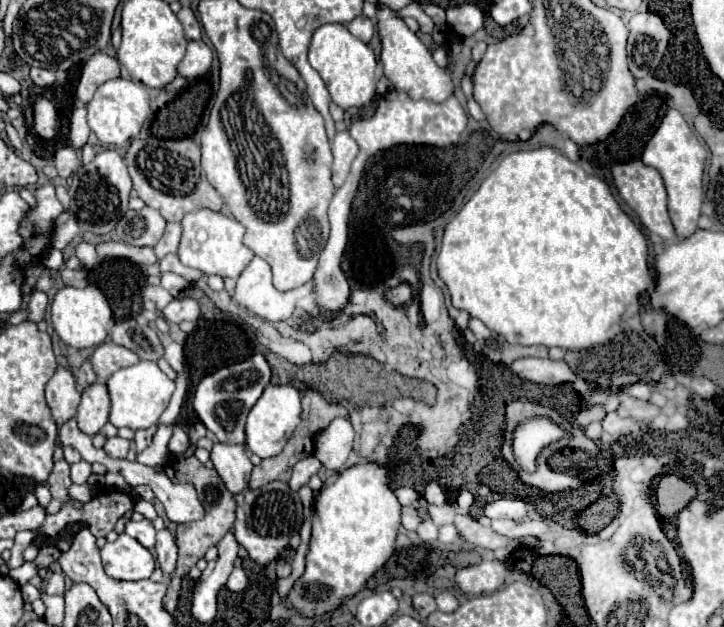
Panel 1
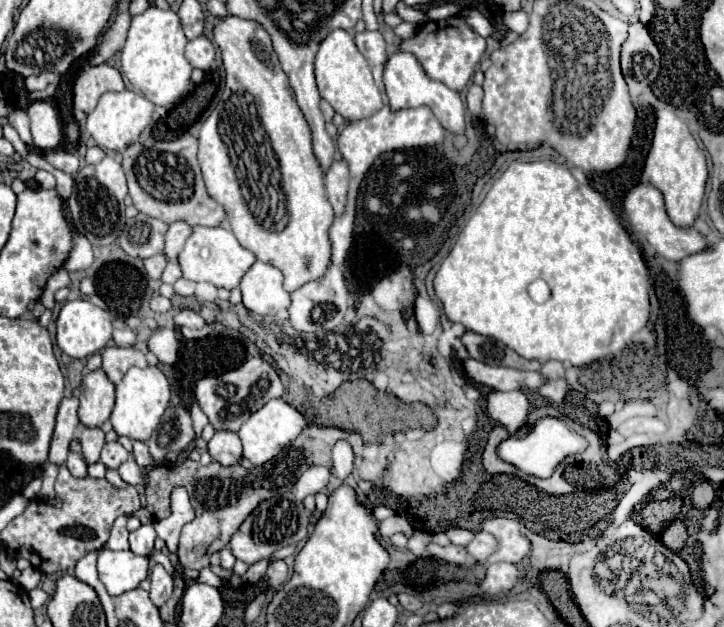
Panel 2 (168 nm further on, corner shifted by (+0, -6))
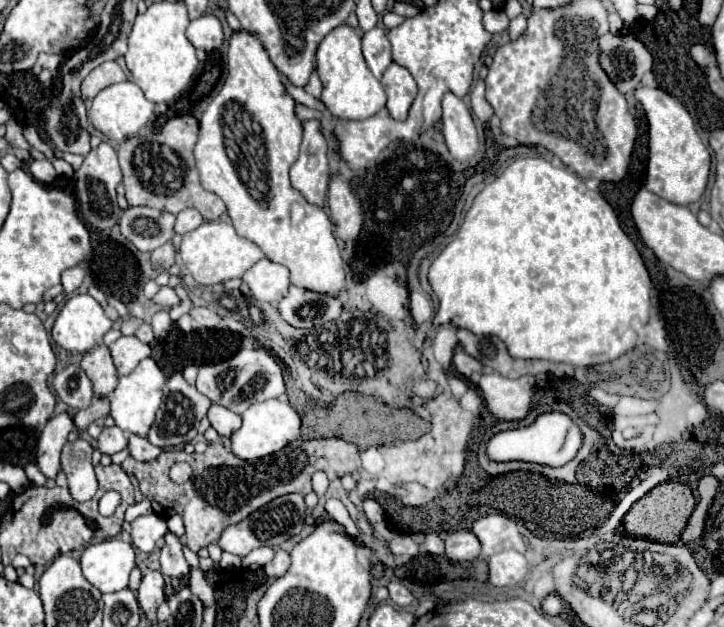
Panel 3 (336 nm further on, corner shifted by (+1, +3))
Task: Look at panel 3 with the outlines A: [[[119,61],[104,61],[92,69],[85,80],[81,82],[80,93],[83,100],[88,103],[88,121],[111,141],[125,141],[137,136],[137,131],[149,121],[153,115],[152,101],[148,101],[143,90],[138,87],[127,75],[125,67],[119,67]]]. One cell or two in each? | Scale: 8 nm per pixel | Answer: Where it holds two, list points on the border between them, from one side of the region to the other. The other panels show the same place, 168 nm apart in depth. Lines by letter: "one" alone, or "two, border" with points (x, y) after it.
A: two, border (128, 79), (105, 86), (88, 103)

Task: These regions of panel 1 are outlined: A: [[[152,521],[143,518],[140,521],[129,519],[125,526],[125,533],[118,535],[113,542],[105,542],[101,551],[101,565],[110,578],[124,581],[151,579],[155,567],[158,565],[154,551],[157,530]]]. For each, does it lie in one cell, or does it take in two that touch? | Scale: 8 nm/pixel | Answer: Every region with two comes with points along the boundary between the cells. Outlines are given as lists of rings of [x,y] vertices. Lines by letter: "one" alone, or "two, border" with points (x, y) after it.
A: two, border (125, 533), (134, 537), (151, 550)

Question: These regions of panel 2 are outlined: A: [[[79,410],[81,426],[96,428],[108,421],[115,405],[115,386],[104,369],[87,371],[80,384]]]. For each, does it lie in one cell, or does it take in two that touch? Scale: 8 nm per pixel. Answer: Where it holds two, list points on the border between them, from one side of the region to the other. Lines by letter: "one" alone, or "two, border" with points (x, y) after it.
A: one

